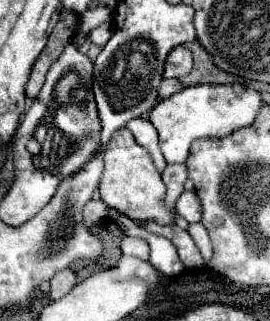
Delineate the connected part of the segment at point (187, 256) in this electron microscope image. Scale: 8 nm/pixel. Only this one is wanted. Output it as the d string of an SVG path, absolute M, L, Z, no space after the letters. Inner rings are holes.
M142 222L140 226L146 226L146 230L154 232L154 234L160 234L160 236L166 236L178 250L178 256L182 260L182 264L186 268L202 268L204 266L204 258L200 254L200 250L196 248L192 236L178 228L176 224L156 224L156 222Z

